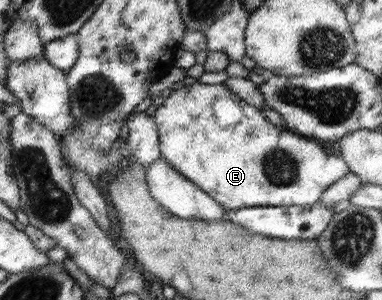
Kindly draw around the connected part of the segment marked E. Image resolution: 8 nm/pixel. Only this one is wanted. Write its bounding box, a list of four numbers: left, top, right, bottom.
[154,82,349,210]

